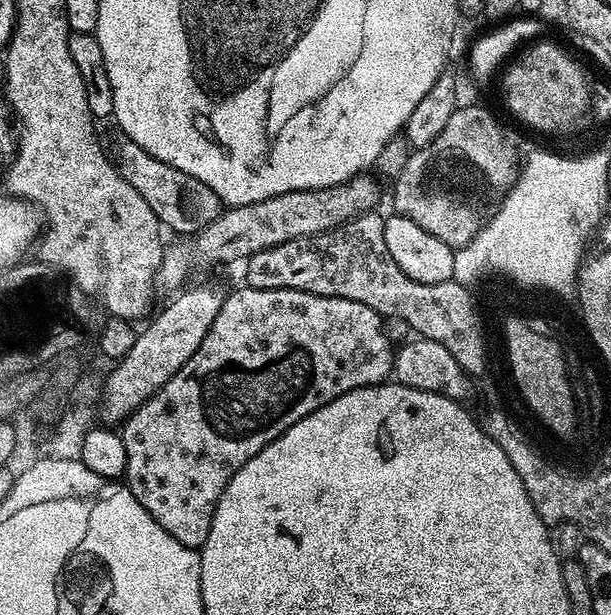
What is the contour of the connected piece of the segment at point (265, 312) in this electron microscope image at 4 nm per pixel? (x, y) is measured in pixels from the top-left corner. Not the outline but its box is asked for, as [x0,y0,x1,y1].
[119,285,395,549]

